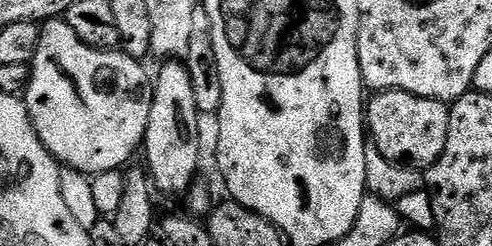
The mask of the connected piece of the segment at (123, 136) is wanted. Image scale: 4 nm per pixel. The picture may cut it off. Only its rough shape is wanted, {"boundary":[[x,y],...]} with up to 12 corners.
{"boundary":[[44,22],[23,100],[86,175],[145,144],[151,73]]}

